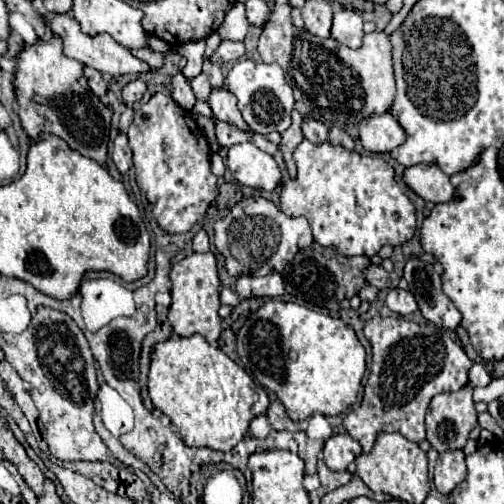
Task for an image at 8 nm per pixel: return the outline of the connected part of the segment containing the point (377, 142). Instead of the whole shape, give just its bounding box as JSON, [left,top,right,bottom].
[360,111,406,153]

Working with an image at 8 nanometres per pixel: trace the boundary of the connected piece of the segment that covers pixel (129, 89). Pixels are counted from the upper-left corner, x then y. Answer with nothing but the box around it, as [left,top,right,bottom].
[122,79,146,105]

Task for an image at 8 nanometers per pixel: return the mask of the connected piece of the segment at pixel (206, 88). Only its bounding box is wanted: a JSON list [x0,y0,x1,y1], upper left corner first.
[192,73,210,99]

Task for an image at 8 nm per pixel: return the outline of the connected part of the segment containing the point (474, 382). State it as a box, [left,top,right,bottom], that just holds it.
[468,363,492,387]

